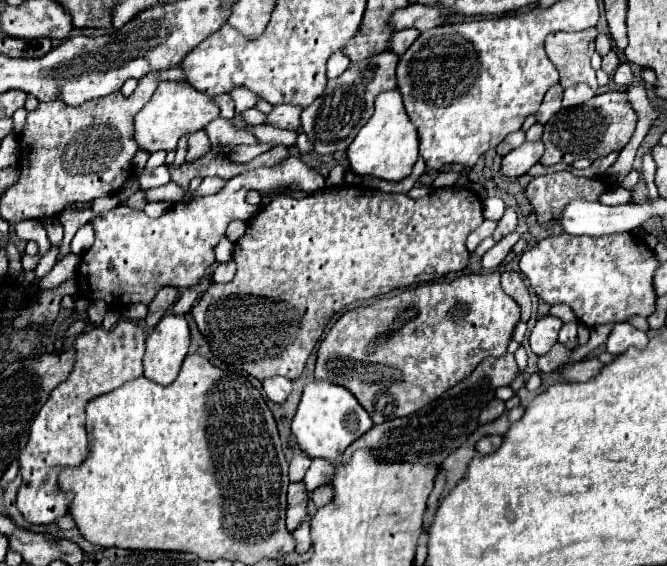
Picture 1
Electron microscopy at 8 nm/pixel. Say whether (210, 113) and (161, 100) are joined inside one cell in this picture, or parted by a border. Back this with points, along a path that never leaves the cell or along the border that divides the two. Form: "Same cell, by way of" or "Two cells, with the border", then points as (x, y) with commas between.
Same cell, by way of (164, 100)

